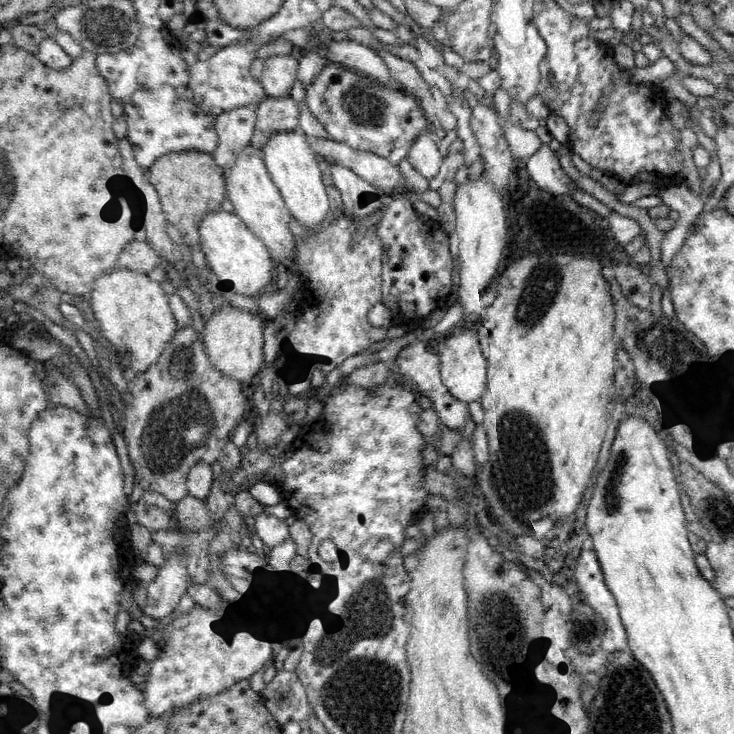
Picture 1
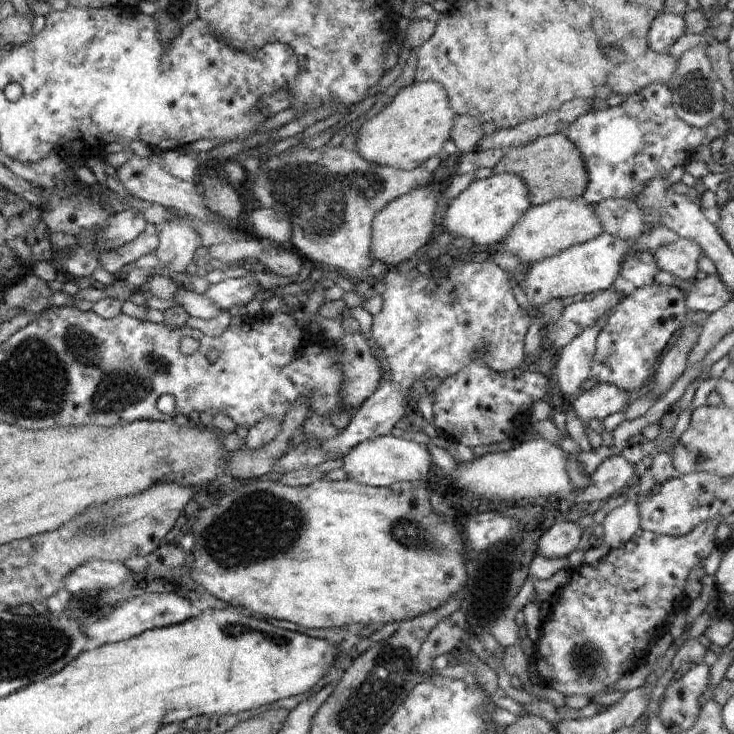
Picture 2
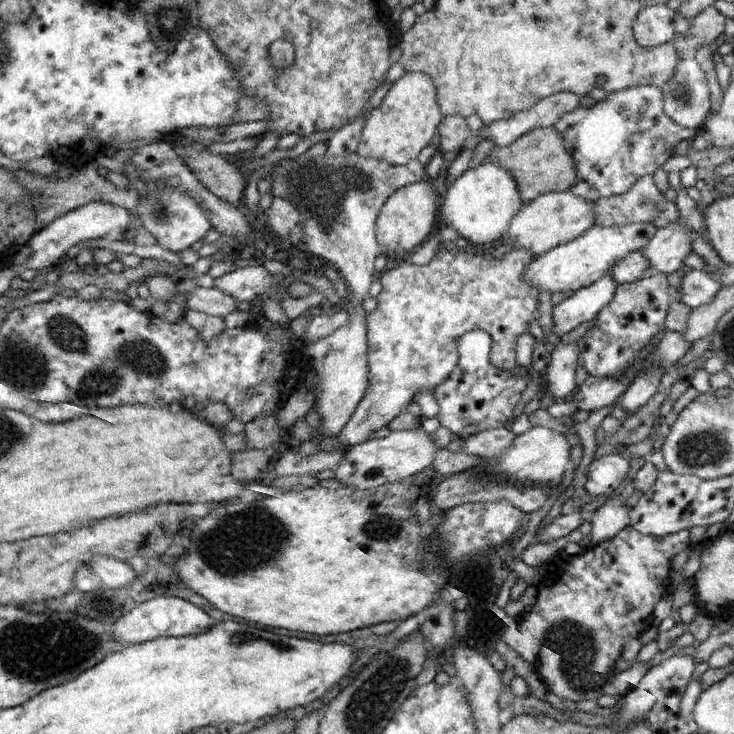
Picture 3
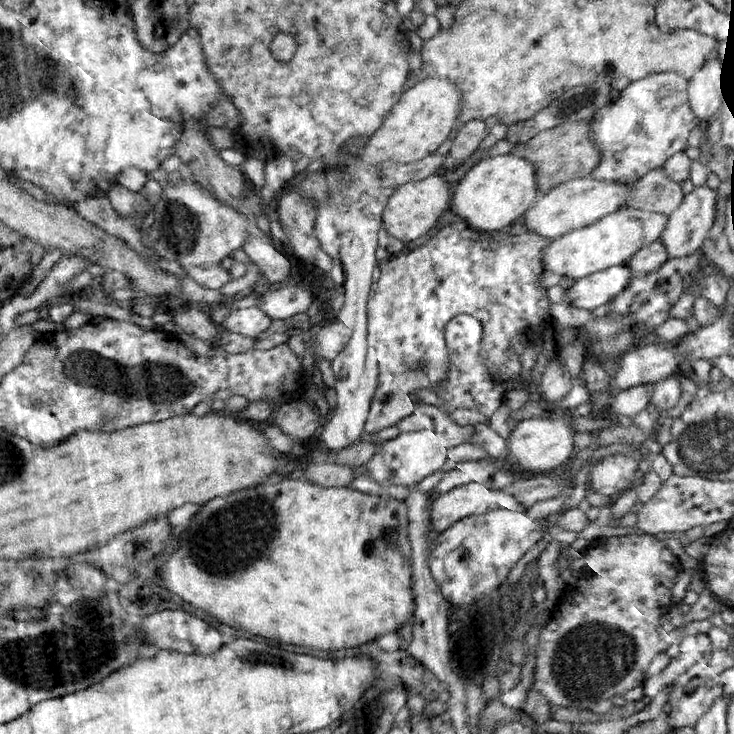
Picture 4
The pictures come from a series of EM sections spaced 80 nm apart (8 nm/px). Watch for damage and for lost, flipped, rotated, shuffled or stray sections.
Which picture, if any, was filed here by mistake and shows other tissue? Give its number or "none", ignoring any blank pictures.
none

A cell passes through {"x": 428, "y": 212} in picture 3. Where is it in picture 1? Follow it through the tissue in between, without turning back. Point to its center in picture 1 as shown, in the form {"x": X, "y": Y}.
{"x": 234, "y": 339}

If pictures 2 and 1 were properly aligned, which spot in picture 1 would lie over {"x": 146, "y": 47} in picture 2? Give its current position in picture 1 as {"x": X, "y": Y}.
{"x": 32, "y": 574}

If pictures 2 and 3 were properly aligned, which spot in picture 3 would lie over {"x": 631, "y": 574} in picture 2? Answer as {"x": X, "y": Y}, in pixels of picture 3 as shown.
{"x": 616, "y": 568}

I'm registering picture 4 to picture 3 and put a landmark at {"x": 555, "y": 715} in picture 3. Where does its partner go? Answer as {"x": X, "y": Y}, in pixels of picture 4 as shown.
{"x": 555, "y": 720}

